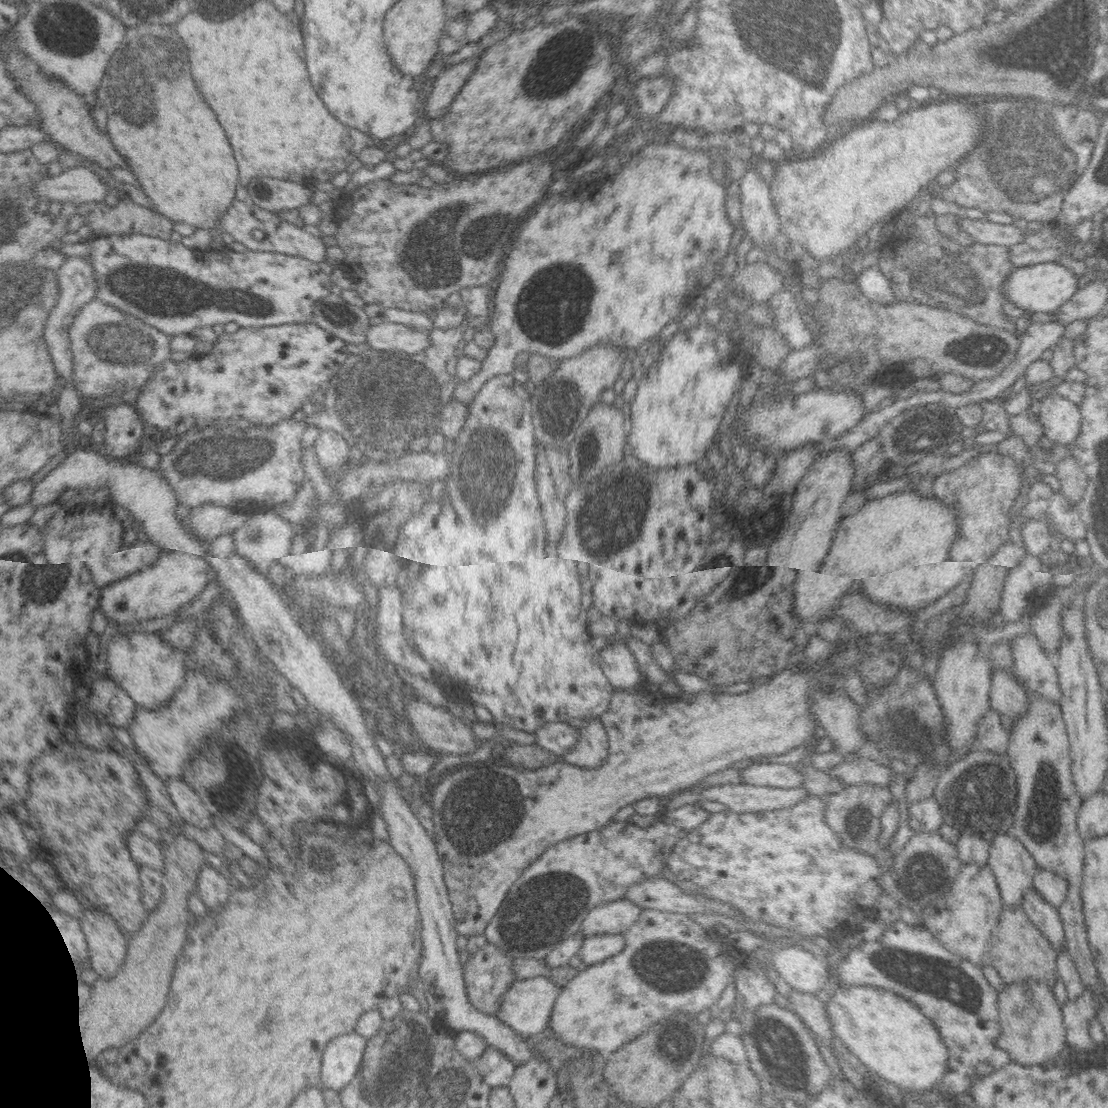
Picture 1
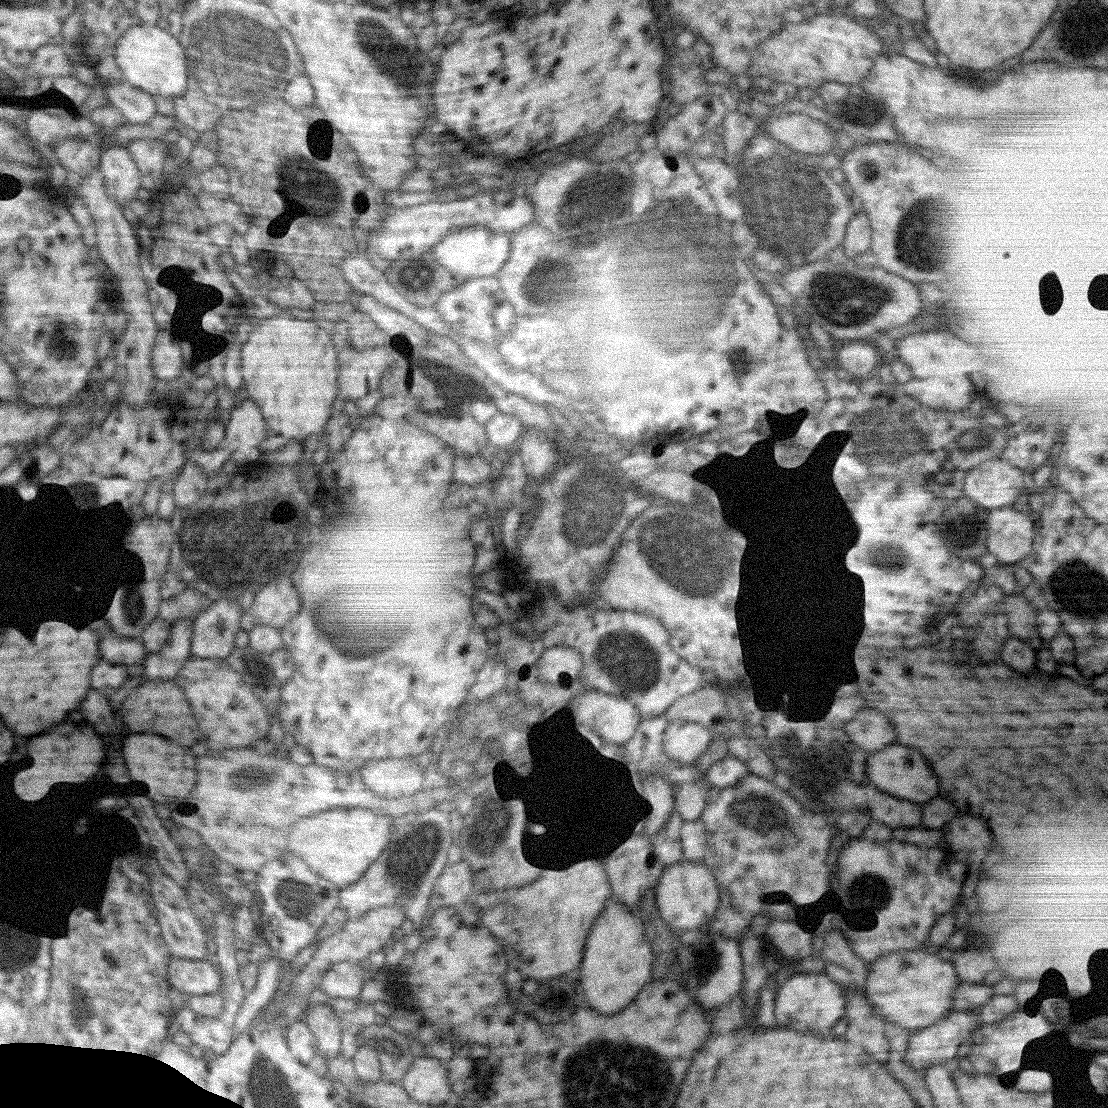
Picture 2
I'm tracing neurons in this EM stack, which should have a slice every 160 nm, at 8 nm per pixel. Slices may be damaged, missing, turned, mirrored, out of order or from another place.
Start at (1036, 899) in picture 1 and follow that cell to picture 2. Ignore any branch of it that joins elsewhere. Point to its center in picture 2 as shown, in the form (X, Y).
(161, 666)

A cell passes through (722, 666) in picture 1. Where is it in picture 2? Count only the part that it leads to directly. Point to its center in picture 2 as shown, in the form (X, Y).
(455, 390)

